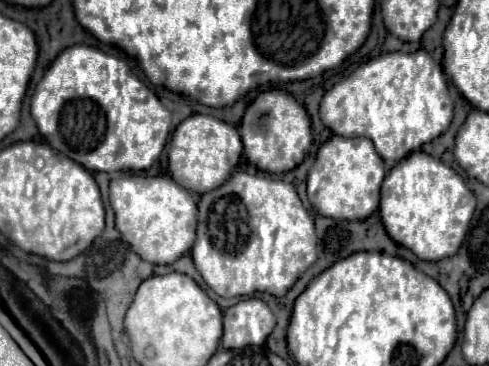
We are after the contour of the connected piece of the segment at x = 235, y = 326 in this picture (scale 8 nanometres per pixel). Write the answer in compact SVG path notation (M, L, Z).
M259 298L241 300L223 316L223 348L243 348L257 346L267 340L275 328L275 316L269 306Z

